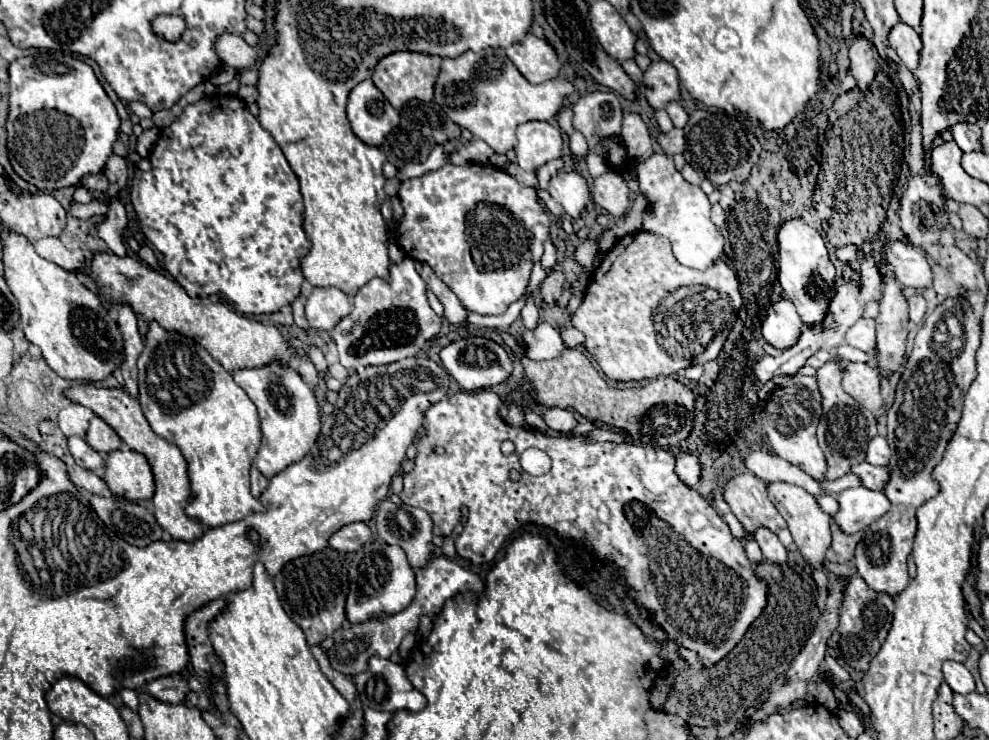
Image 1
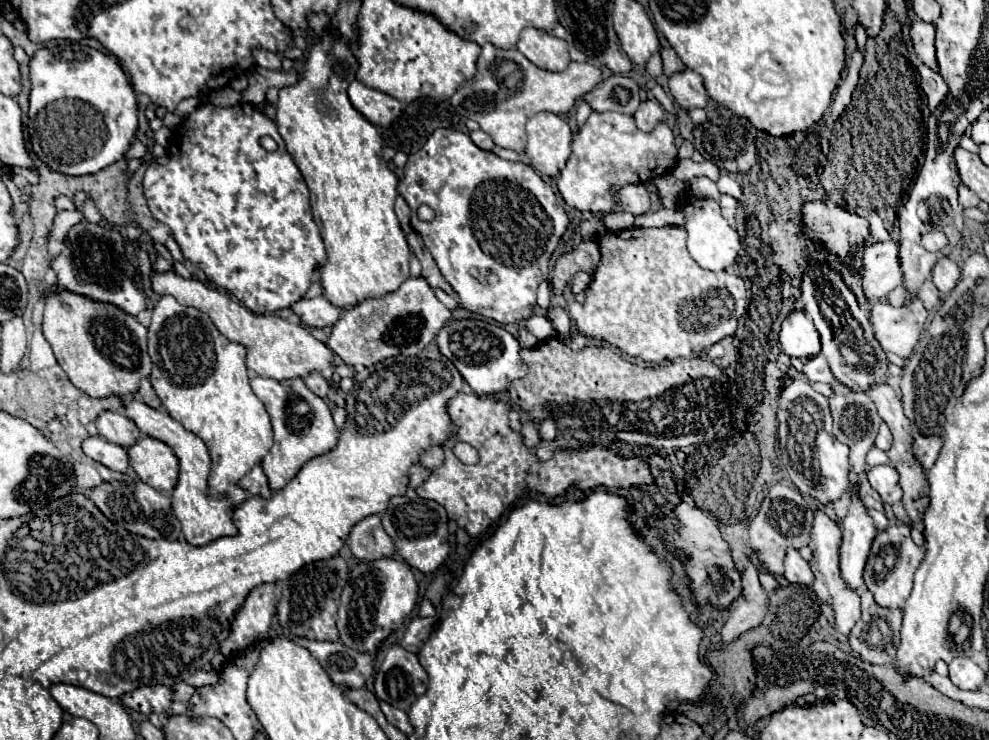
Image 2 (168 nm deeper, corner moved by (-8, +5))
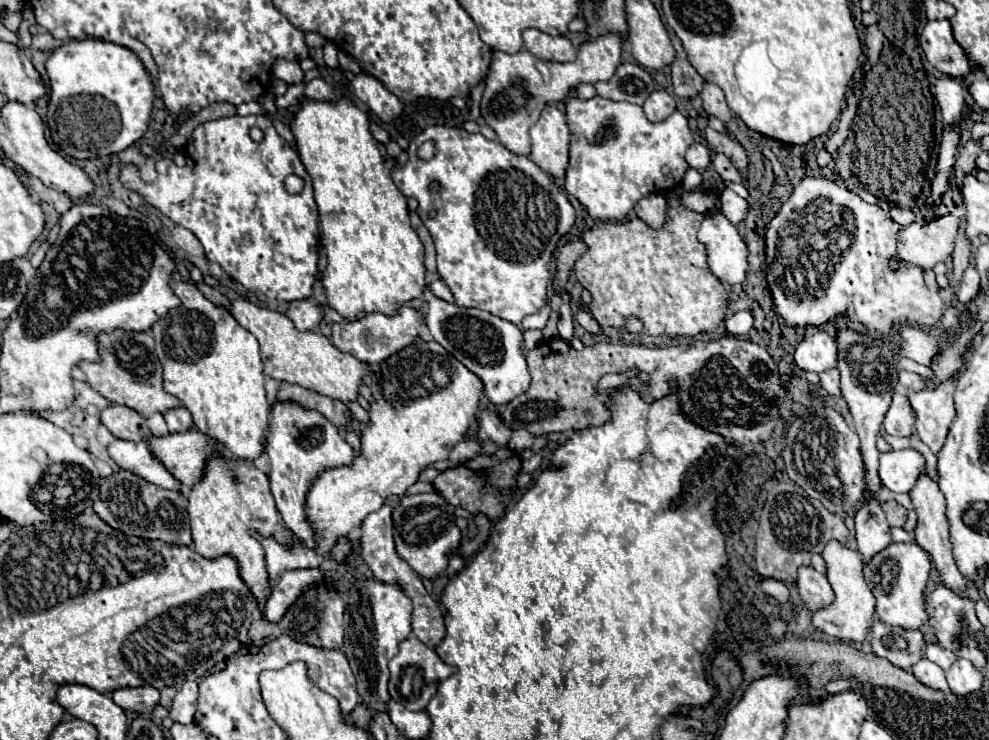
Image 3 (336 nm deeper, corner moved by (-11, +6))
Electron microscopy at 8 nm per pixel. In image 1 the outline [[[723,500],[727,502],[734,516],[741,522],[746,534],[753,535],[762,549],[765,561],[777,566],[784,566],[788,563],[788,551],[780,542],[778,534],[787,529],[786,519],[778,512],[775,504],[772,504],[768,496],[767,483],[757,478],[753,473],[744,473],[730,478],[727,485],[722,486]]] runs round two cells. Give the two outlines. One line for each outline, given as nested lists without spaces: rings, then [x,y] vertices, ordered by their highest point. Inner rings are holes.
[[[753,473],[733,476],[721,490],[724,490],[723,500],[744,526],[746,534],[753,535],[759,528],[768,528],[778,535],[787,529],[786,519],[770,501],[767,483]]]
[[[759,528],[753,533],[753,537],[762,549],[765,561],[777,566],[787,565],[788,551],[774,532],[769,531],[768,528]]]

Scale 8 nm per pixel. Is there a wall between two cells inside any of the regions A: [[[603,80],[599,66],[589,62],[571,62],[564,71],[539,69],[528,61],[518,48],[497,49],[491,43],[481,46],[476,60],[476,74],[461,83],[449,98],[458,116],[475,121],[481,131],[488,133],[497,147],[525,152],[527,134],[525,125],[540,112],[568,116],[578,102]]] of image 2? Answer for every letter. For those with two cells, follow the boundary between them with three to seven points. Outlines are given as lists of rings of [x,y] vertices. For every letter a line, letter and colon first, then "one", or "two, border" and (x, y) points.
A: one

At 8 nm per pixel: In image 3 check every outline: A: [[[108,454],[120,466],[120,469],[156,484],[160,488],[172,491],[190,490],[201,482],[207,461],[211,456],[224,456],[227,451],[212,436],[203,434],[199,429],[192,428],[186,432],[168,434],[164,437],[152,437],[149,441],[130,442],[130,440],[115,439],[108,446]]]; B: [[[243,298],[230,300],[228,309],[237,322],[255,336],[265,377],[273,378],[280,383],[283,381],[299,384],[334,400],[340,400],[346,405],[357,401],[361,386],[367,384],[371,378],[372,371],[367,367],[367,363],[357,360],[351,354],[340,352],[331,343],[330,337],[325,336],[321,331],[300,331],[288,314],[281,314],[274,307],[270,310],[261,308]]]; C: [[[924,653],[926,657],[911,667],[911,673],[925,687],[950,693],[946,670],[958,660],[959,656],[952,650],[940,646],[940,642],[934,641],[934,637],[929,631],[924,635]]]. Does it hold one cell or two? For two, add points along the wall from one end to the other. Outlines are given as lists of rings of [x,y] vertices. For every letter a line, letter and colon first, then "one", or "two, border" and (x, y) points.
A: two, border (148, 441), (147, 443), (152, 453), (183, 488)
B: one
C: two, border (925, 658), (930, 659), (945, 671)

